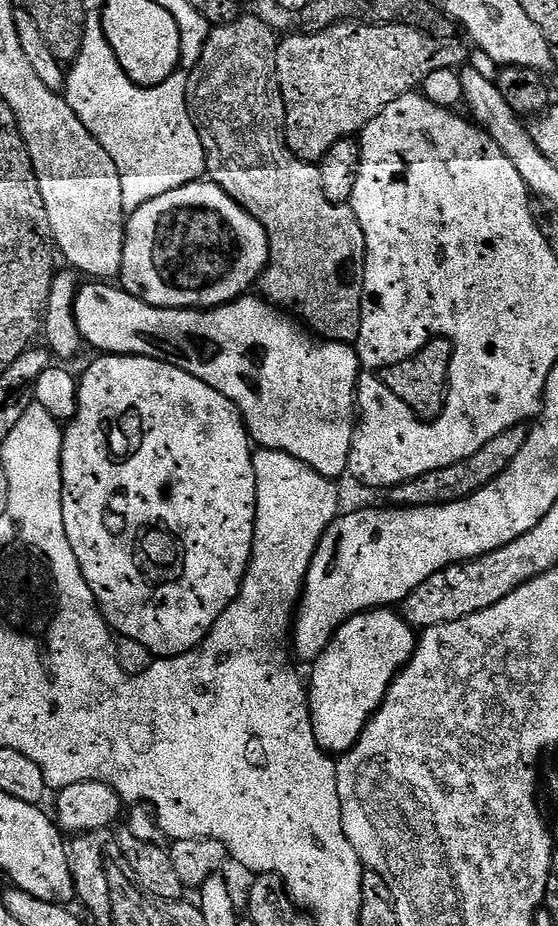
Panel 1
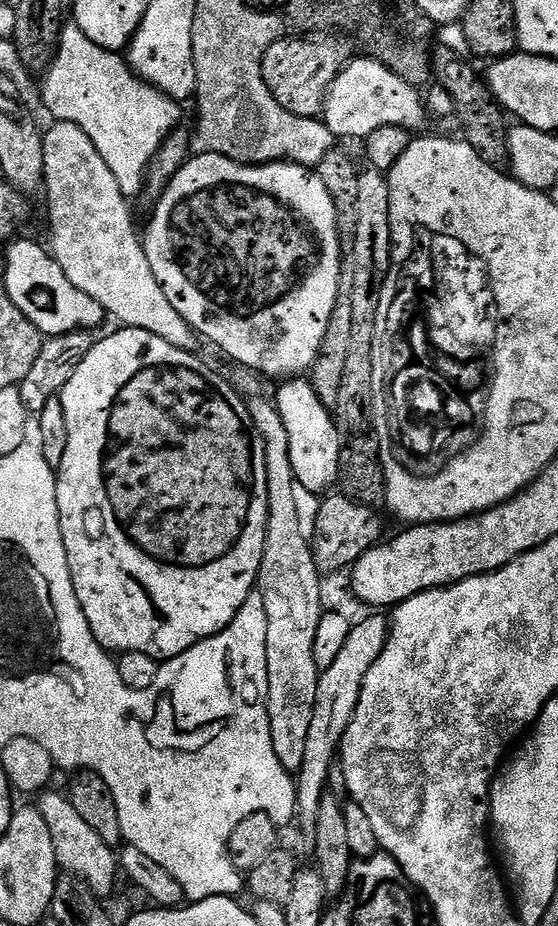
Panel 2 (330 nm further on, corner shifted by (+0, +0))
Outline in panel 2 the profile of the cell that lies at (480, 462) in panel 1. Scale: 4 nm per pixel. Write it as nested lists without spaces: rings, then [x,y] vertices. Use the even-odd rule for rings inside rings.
[[[328,494],[320,501],[318,518],[314,522],[314,534],[310,537],[313,562],[321,574],[340,572],[351,569],[364,552],[381,543],[385,535],[380,525],[380,516],[375,507],[367,504],[357,504],[356,501],[343,494]]]

